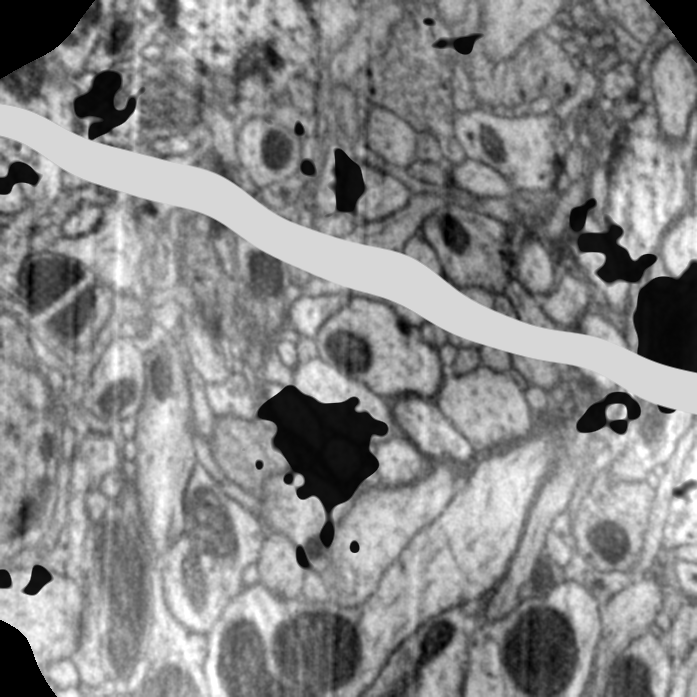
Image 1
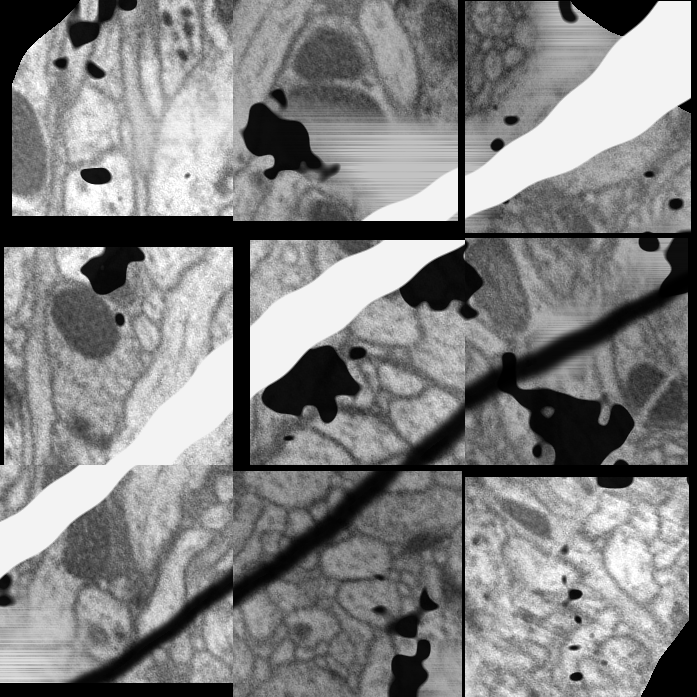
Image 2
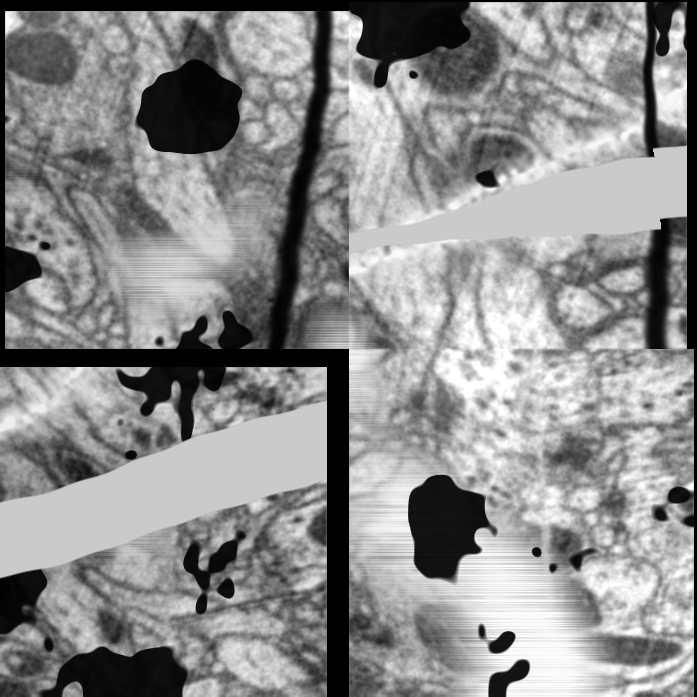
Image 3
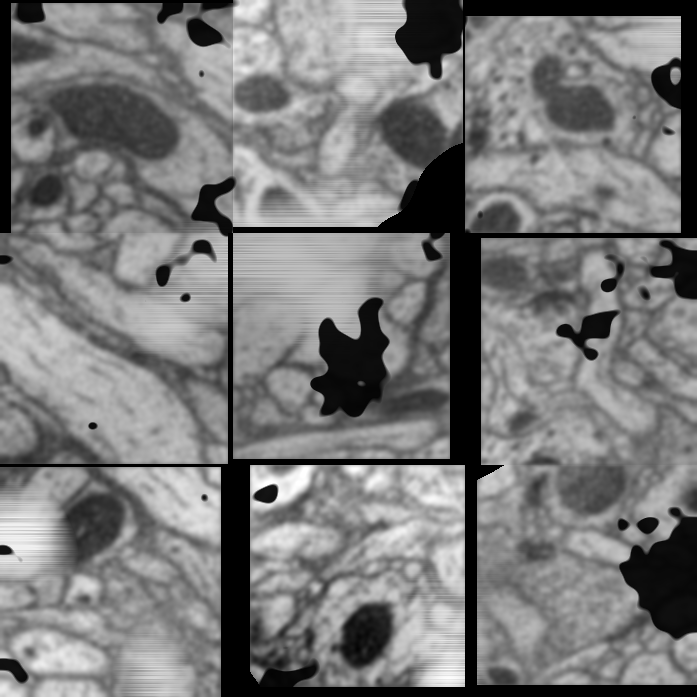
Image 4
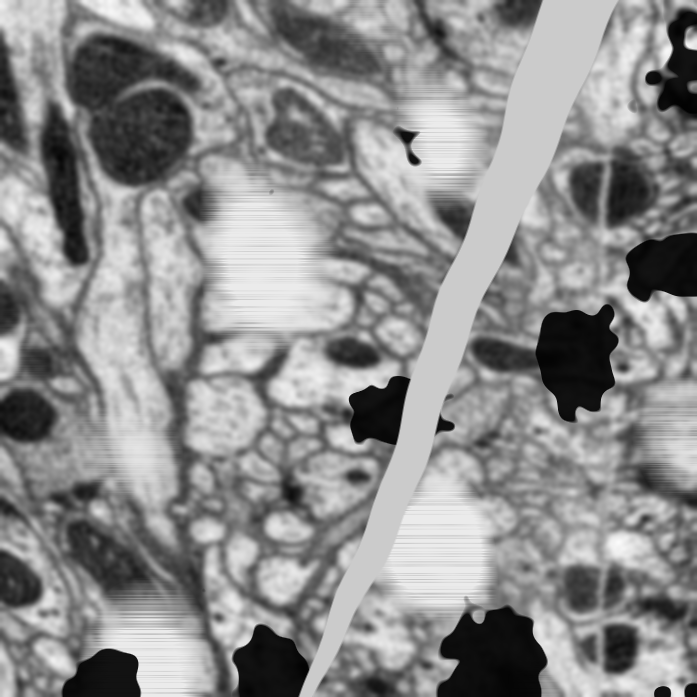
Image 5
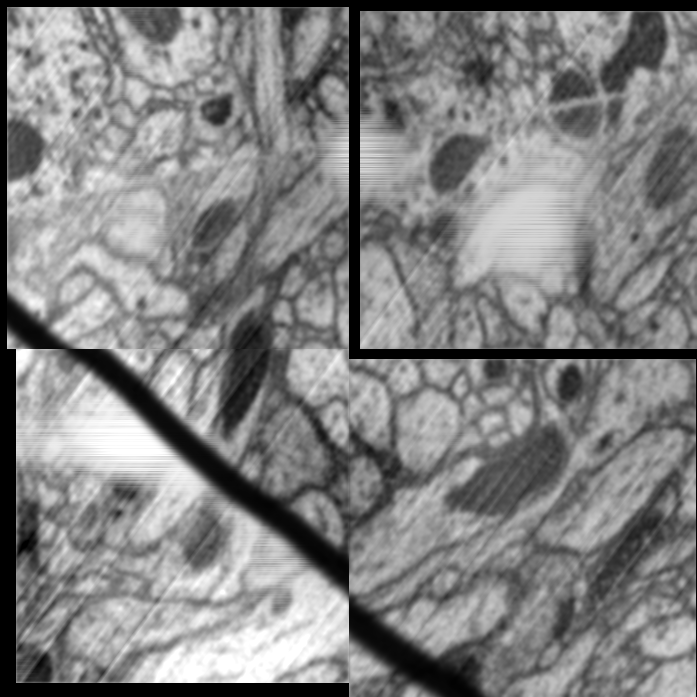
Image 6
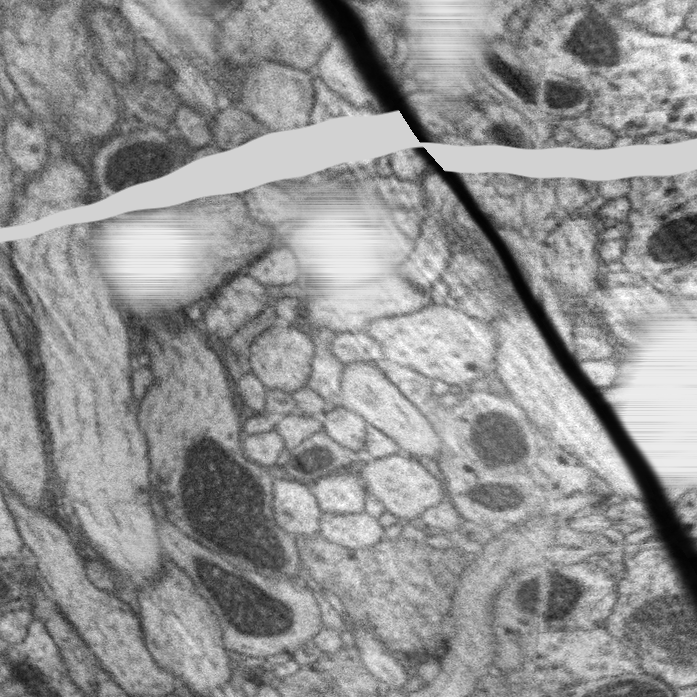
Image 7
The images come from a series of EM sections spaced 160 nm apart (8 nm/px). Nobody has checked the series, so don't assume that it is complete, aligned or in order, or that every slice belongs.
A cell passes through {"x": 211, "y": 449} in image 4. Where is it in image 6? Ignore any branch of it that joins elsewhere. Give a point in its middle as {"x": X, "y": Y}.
{"x": 322, "y": 675}

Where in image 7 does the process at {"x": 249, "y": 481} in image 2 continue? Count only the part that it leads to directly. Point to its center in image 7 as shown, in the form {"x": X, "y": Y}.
{"x": 282, "y": 357}

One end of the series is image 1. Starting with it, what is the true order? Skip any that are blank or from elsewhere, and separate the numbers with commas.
1, 5, 2, 3, 6, 4, 7

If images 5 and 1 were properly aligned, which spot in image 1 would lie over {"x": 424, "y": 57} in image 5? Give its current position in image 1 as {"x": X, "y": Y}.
{"x": 64, "y": 469}

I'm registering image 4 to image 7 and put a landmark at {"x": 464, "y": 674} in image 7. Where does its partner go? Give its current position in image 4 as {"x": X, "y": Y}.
{"x": 489, "y": 576}

